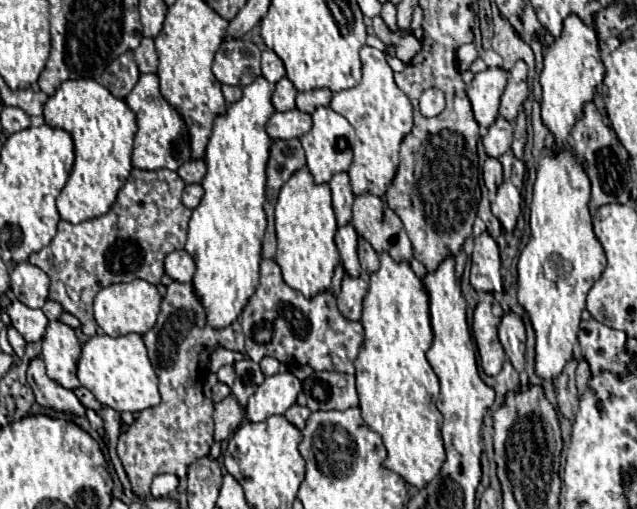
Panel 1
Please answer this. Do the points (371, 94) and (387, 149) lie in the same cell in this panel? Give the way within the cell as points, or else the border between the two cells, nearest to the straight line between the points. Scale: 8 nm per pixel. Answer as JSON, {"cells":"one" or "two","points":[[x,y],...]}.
{"cells":"one","points":[[380,96],[387,119]]}

